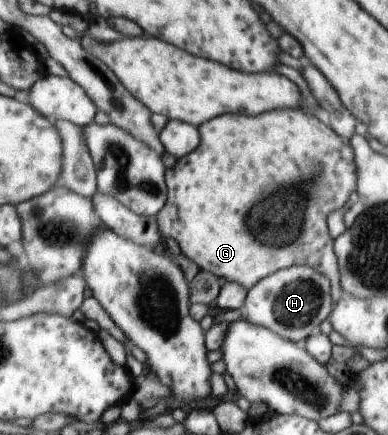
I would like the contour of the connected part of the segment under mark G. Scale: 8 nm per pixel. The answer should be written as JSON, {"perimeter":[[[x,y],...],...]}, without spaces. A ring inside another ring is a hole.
{"perimeter":[[[299,109],[267,111],[255,118],[225,114],[215,120],[201,123],[201,126],[197,127],[197,133],[197,148],[187,156],[177,158],[176,165],[167,169],[167,204],[155,216],[157,228],[160,228],[162,235],[165,238],[173,238],[179,244],[181,253],[191,262],[195,262],[199,270],[213,273],[216,277],[222,276],[226,281],[243,285],[247,290],[278,270],[307,265],[329,278],[331,288],[335,288],[336,302],[342,290],[340,280],[337,280],[338,264],[335,264],[334,248],[331,248],[334,242],[327,234],[325,218],[329,212],[343,208],[349,202],[351,192],[357,187],[358,169],[351,148],[343,144],[333,130],[329,130],[325,124]],[[297,188],[305,190],[305,210],[303,192],[279,192]]]}

